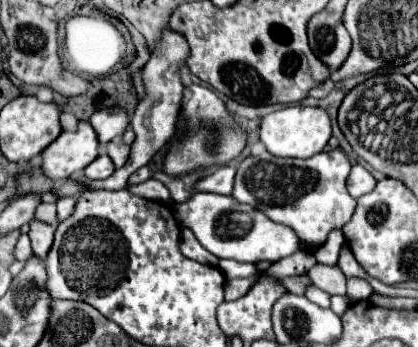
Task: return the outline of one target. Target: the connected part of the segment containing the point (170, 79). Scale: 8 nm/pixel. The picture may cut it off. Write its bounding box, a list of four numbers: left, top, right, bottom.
[75,28,189,190]

